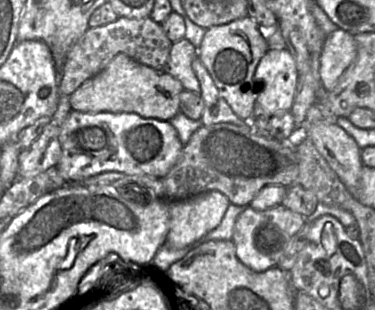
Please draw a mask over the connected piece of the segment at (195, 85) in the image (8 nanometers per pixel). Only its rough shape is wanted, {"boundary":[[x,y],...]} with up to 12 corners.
{"boundary":[[183,38],[173,43],[163,72],[200,94],[192,68],[198,49]]}

